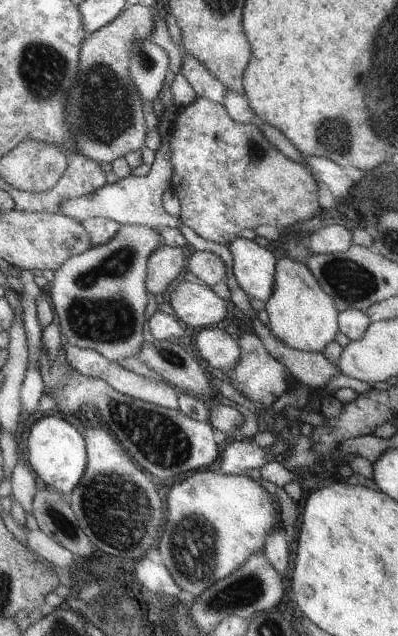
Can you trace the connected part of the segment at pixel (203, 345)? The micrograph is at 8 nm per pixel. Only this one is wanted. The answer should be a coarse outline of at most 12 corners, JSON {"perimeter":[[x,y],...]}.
{"perimeter":[[203,328],[194,346],[217,370],[229,370],[242,349],[225,329]]}

